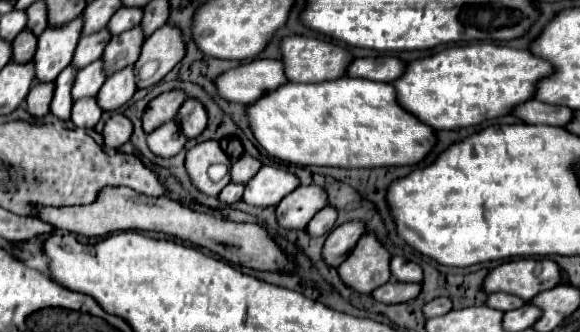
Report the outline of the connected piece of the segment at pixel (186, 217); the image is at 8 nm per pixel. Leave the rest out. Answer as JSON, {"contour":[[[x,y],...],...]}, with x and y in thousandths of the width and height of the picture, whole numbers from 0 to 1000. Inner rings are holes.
{"contour":[[[181,563],[167,587],[167,599],[153,617],[129,617],[129,623],[67,623],[60,642],[64,660],[95,678],[95,690],[112,702],[129,702],[143,714],[171,714],[195,696],[271,696],[284,702],[316,726],[326,726],[333,738],[353,744],[378,774],[450,810],[450,816],[474,816],[474,810],[505,810],[502,780],[491,774],[481,744],[464,720],[460,696],[443,672],[402,672],[391,660],[371,660],[353,642],[329,636],[305,605],[295,605],[288,593],[253,593],[243,581],[233,581],[219,563]]]}

